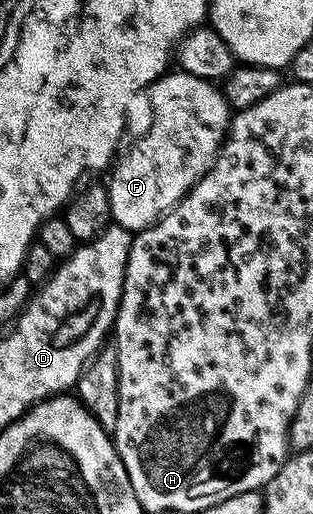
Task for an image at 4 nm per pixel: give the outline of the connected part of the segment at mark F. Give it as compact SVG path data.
M169 71L148 86L146 97L152 100L152 126L145 137L138 138L128 150L125 148L115 158L110 169L112 178L106 181L112 220L129 231L149 229L154 222L169 213L208 174L208 168L216 160L216 154L228 136L228 101L211 81L198 79L198 75L183 71Z

